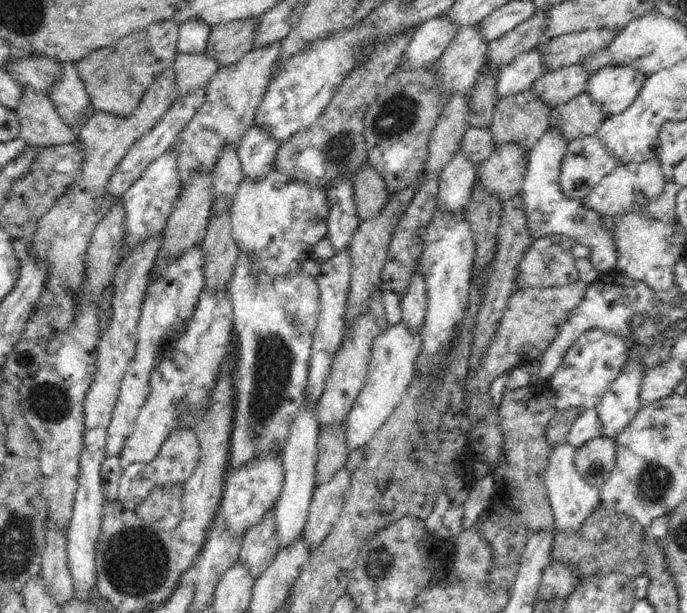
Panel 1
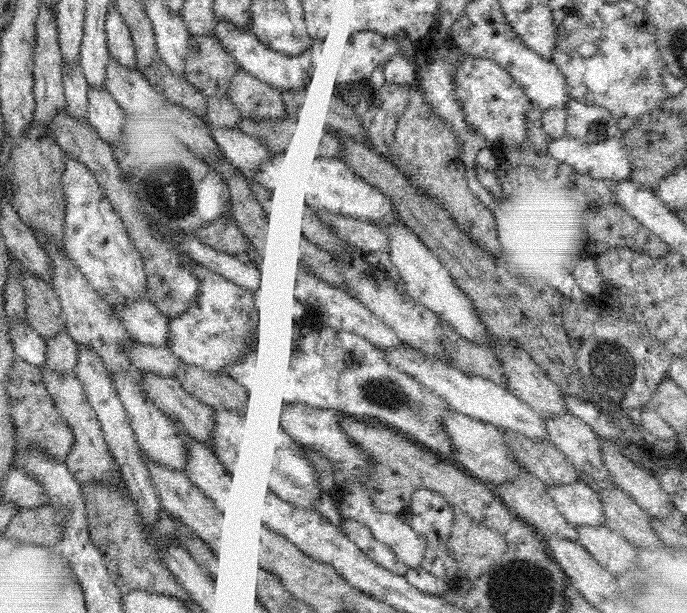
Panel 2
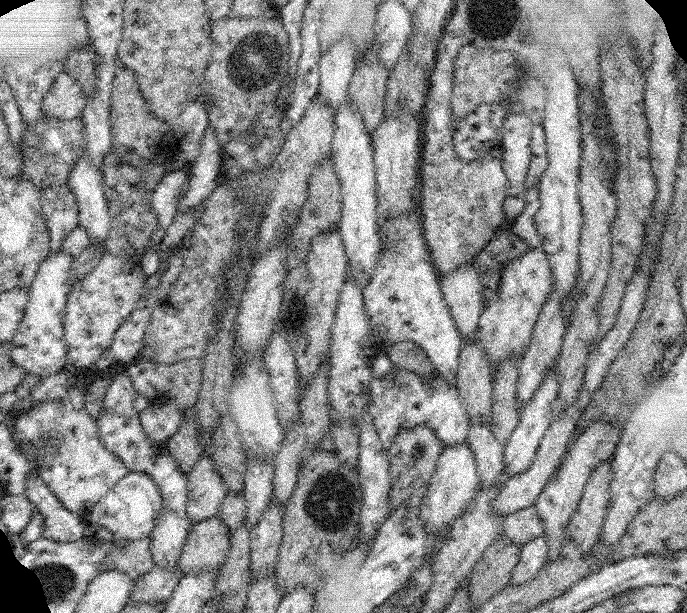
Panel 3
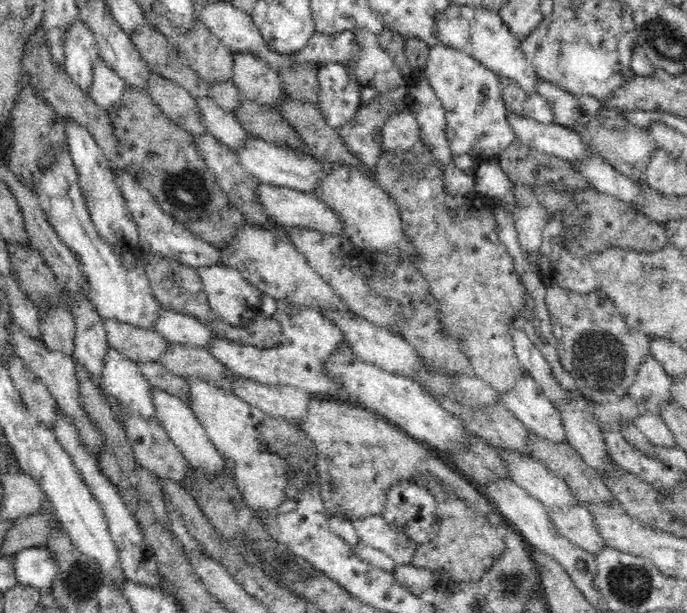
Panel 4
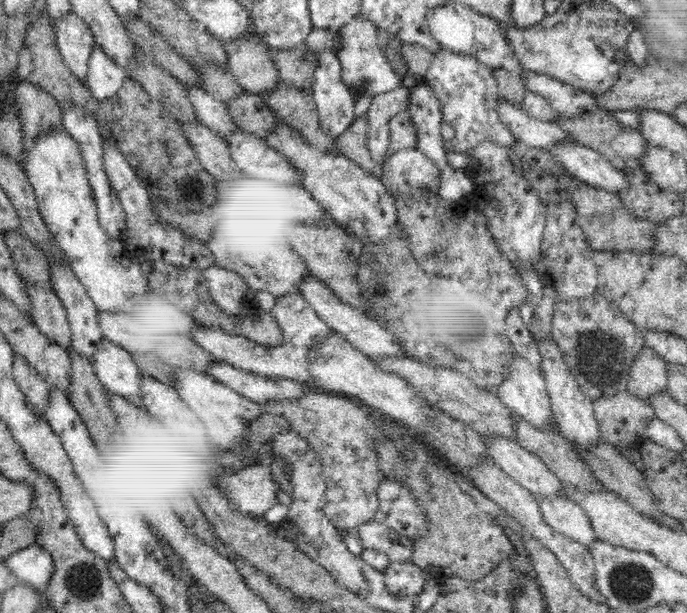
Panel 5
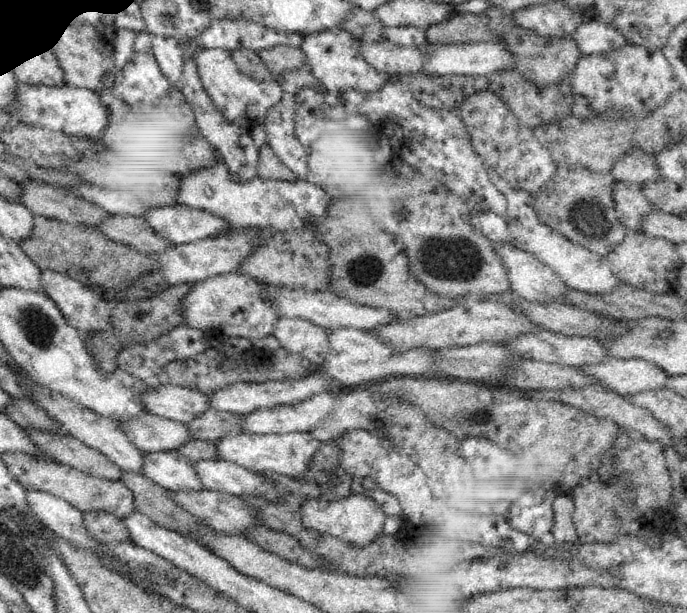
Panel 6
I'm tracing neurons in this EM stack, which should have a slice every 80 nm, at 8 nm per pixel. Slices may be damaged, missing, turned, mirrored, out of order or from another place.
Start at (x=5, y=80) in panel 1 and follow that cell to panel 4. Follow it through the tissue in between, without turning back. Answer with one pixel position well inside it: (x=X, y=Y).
(x=0, y=576)

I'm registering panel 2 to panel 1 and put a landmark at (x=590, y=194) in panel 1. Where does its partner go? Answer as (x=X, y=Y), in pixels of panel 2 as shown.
(x=314, y=34)

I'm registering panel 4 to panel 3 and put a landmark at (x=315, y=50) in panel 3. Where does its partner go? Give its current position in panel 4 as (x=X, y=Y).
(x=576, y=419)

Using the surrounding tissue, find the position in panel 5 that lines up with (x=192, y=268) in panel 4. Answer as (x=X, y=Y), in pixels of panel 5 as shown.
(x=192, y=268)

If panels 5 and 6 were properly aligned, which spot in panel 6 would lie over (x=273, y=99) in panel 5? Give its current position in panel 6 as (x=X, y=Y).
(x=177, y=164)

